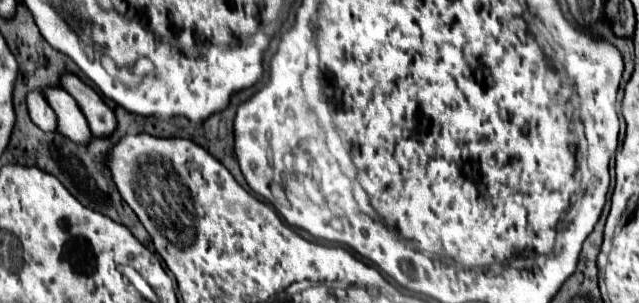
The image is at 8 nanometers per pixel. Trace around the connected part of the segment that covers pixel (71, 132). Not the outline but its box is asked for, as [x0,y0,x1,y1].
[43,86,89,142]

